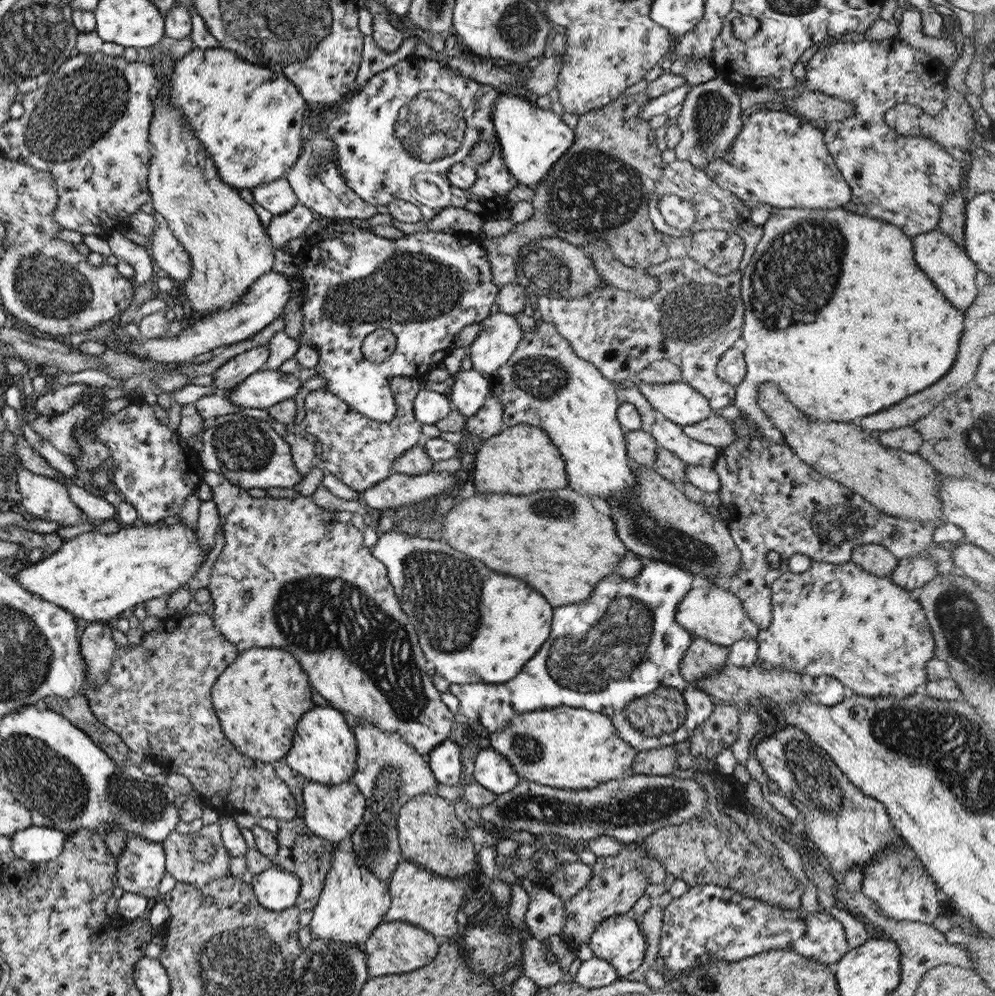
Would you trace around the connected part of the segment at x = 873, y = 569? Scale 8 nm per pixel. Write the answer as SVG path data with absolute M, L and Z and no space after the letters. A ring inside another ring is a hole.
M863 544L851 549L849 562L856 564L875 576L887 577L893 572L893 569L898 563L898 559L883 545Z

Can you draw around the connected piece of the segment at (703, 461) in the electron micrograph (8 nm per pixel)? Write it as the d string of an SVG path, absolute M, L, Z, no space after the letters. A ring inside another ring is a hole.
M664 418L655 420L648 433L659 447L667 449L691 466L712 467L717 458L718 449L685 436L680 426Z

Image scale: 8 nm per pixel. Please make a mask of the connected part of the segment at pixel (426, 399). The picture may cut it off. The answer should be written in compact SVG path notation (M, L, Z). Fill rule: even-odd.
M419 389L412 402L413 416L421 424L434 425L447 416L450 408L448 394L431 389Z

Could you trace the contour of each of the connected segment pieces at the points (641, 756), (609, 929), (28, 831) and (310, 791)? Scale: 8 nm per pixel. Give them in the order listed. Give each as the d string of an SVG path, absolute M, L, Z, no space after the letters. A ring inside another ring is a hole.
M671 745L647 751L639 751L629 767L629 775L645 774L645 776L670 776L675 770L675 759L680 754L673 751Z
M630 915L605 918L593 929L587 943L593 957L607 960L618 977L637 970L646 950L644 935Z
M29 825L23 830L15 831L9 837L9 846L17 858L30 863L40 863L61 853L63 839L65 836L62 831Z
M305 780L301 788L305 826L315 835L329 841L330 844L346 840L359 825L364 812L365 800L357 787L350 780L343 780L335 785L323 785Z

